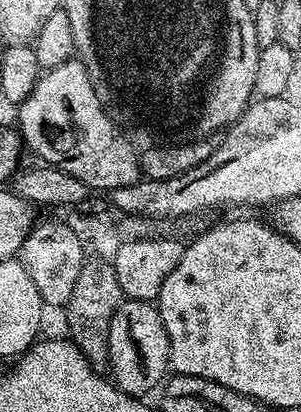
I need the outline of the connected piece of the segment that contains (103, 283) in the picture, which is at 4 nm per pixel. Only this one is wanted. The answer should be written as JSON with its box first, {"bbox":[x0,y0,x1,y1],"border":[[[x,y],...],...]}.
{"bbox":[64,261,124,369],"border":[[[83,261],[80,274],[76,278],[72,296],[64,307],[69,339],[74,342],[94,369],[103,369],[109,363],[108,328],[111,327],[112,316],[116,308],[122,304],[124,295],[113,263]]]}

